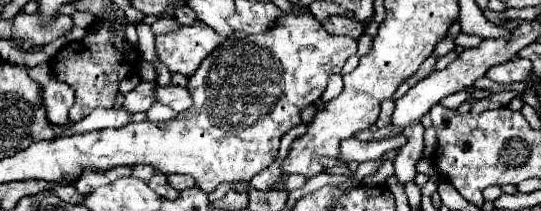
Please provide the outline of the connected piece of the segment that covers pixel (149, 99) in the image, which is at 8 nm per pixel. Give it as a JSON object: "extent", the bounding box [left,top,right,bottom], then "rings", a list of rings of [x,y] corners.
{"extent":[123,81,155,113],"rings":[[[149,81],[139,83],[133,91],[125,95],[123,107],[129,113],[139,113],[139,111],[145,113],[153,105],[153,89],[155,89],[155,83],[149,83]]]}

